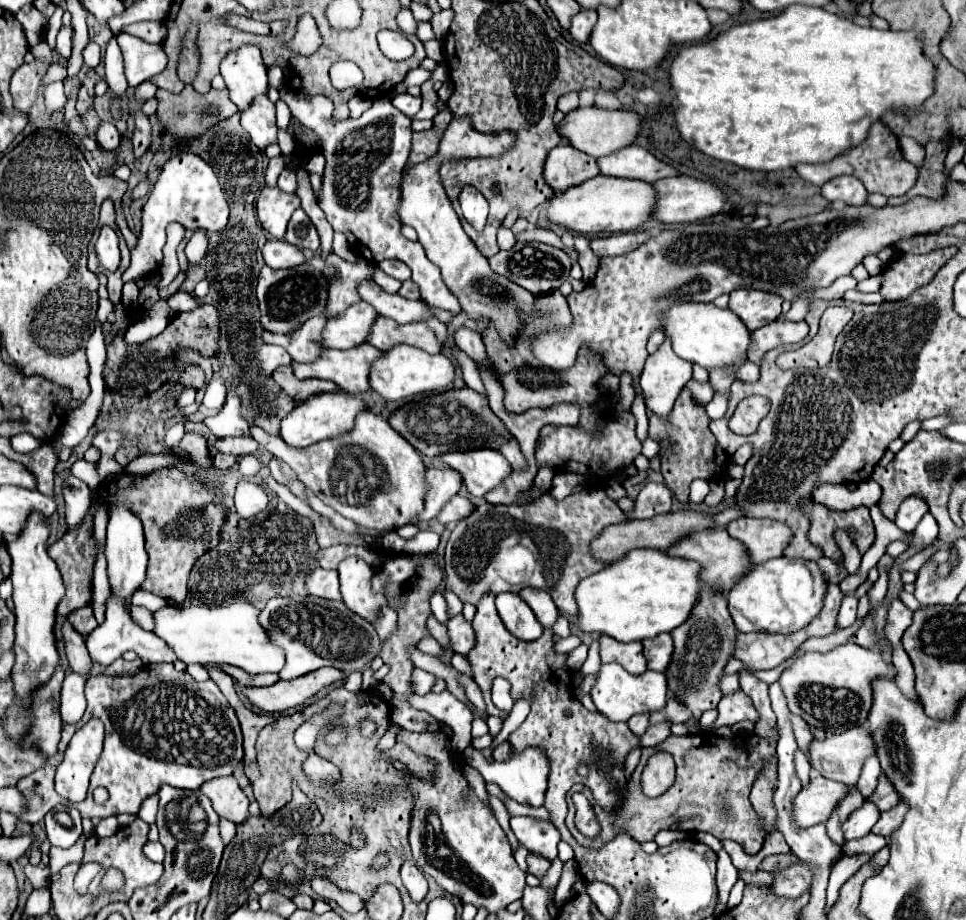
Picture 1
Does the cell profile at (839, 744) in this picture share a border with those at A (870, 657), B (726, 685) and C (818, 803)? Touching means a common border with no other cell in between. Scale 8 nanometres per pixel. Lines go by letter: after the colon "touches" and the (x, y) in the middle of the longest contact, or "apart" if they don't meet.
A: touches (854, 726)
B: apart
C: touches (830, 778)

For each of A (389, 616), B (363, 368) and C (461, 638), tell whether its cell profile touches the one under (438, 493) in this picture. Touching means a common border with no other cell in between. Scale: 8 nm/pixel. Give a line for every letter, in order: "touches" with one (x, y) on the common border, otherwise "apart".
A: apart
B: apart
C: apart

